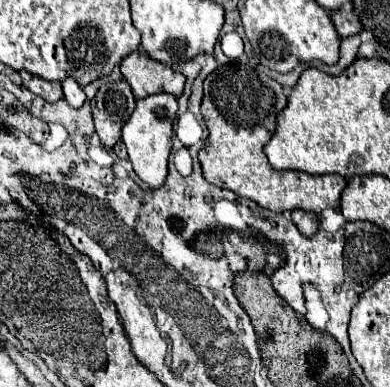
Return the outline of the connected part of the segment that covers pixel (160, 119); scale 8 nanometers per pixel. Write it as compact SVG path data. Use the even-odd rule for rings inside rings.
M168 93L150 95L136 101L136 109L122 127L122 141L128 147L128 157L134 165L136 175L150 187L162 187L168 175L168 155L172 151L172 119L176 119L178 103Z

